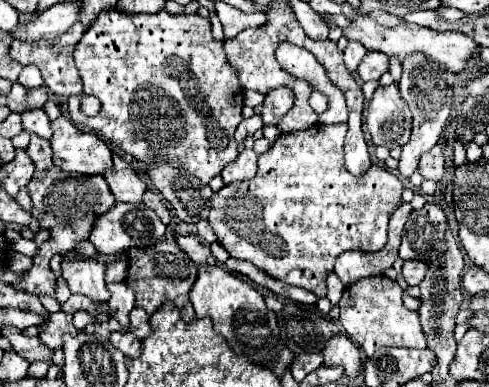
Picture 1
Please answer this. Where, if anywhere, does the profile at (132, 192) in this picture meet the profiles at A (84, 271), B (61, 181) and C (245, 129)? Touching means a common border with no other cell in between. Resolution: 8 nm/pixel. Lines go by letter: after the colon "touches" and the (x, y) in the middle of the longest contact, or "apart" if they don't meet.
A: apart
B: touches (109, 187)
C: apart

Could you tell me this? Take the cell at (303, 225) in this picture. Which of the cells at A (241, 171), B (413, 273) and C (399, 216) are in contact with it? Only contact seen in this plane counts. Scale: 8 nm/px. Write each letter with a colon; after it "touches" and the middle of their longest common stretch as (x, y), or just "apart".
A: touches (248, 179)
B: apart
C: touches (369, 251)

